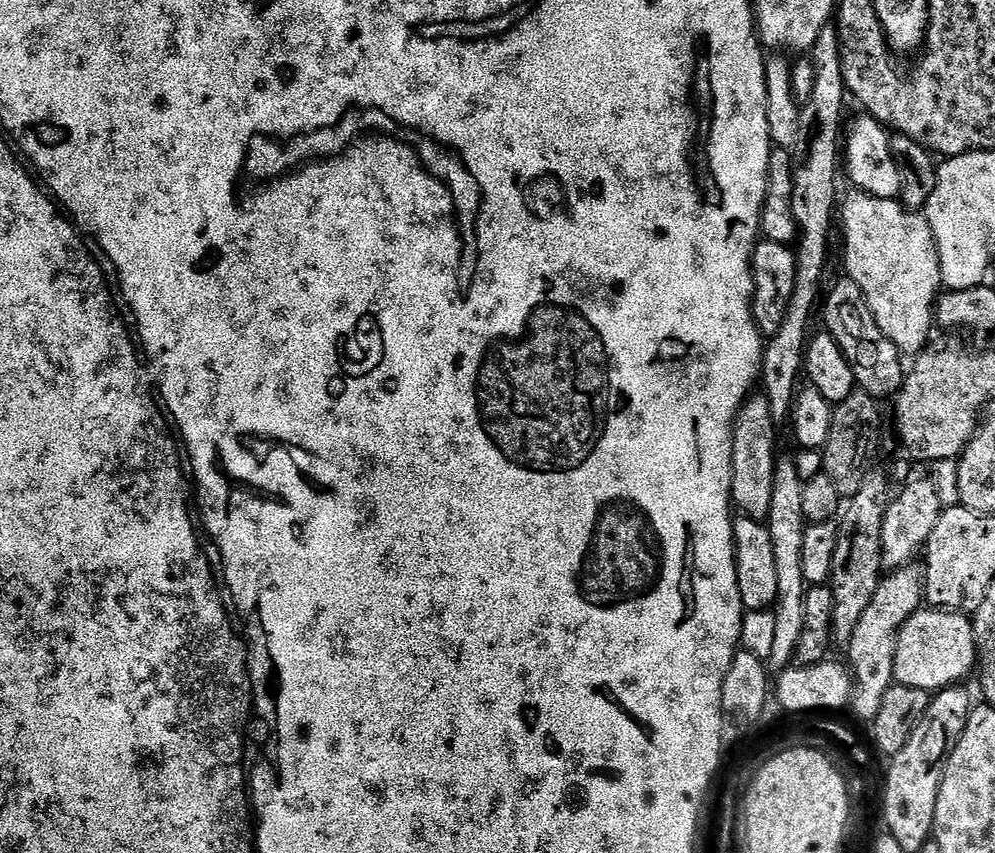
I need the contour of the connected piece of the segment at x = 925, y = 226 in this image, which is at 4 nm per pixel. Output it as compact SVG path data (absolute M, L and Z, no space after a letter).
M852 190L845 200L843 197L838 220L844 223L844 264L848 267L847 275L862 290L882 334L886 334L886 338L890 338L890 342L894 342L902 354L923 352L933 335L934 309L942 292L936 240L925 217L919 211L905 208L899 199L883 200L868 192Z

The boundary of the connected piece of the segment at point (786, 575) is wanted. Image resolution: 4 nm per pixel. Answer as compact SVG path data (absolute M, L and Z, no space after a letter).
M781 455L776 461L776 469L774 470L774 498L770 498L770 510L766 517L766 523L770 530L770 542L774 542L774 567L778 570L778 600L774 605L774 613L776 616L774 646L771 647L767 663L776 670L783 670L793 663L796 655L796 647L798 646L798 638L802 638L802 626L806 622L806 606L804 605L804 597L808 595L808 585L804 581L802 574L802 538L806 521L804 511L802 510L802 490L804 489L804 480L798 478L798 466L795 459L791 455Z

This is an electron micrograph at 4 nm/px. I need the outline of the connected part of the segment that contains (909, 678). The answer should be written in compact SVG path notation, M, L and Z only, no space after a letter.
M935 606L921 607L902 626L896 636L896 657L892 671L895 683L918 686L928 693L950 688L973 675L977 667L976 639L971 619L963 611L945 610Z

